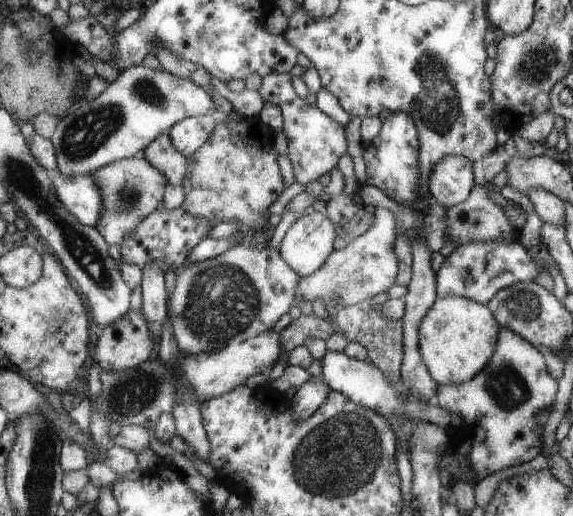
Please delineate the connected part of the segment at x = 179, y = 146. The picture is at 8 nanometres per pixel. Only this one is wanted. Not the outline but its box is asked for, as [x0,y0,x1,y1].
[168,116,215,157]

